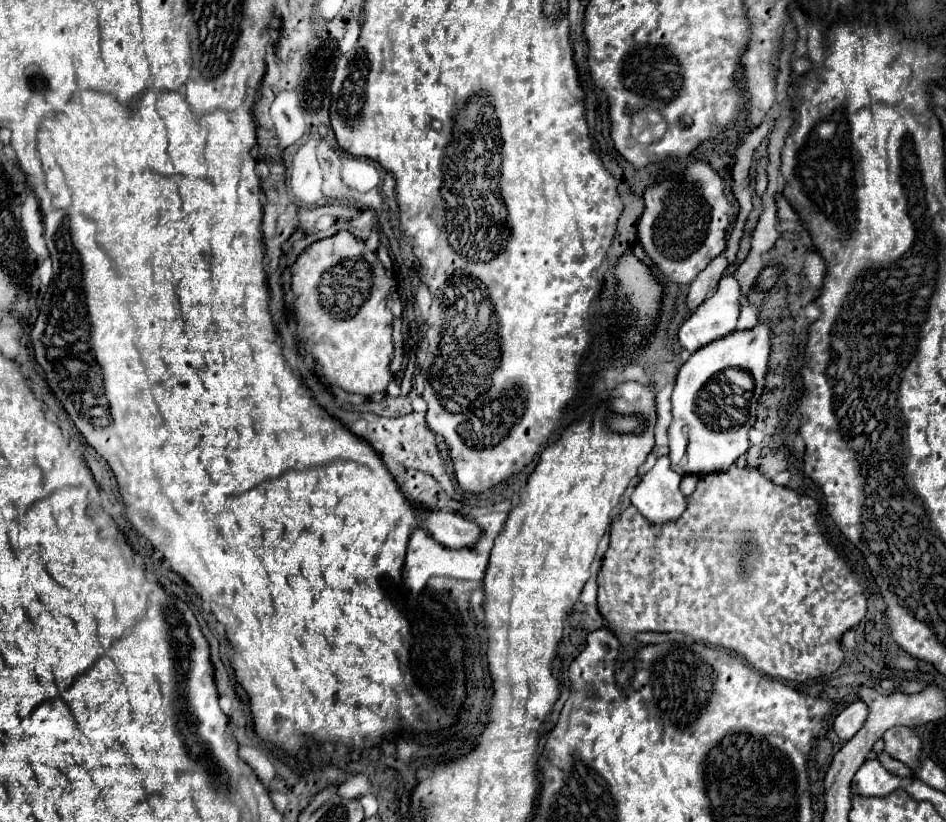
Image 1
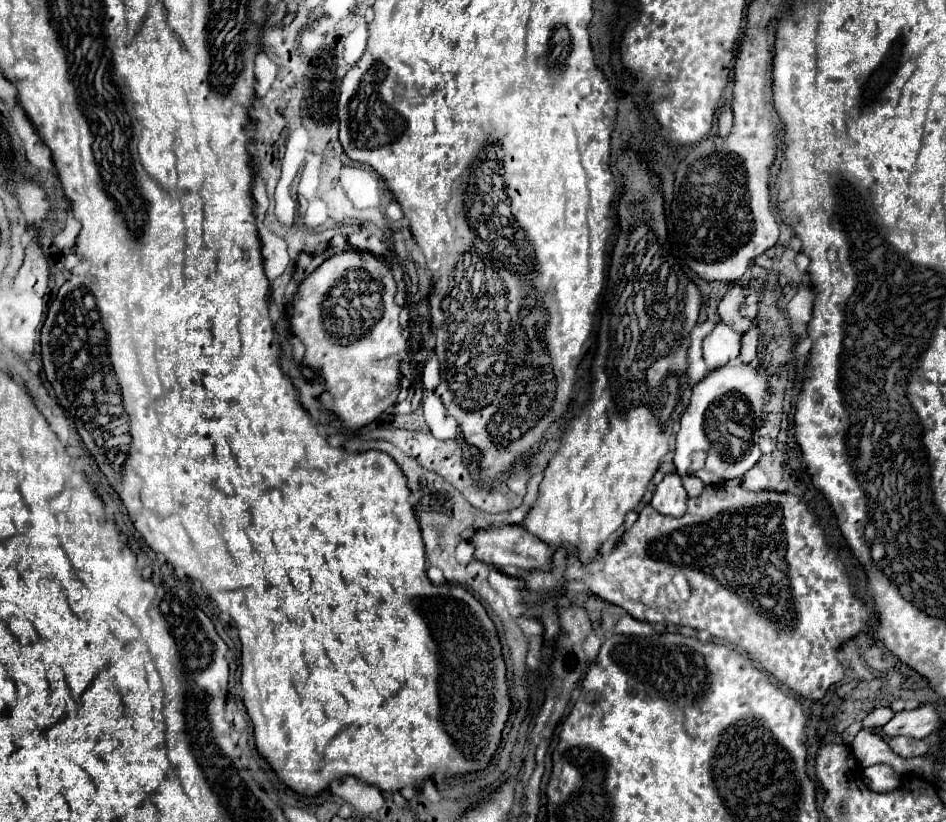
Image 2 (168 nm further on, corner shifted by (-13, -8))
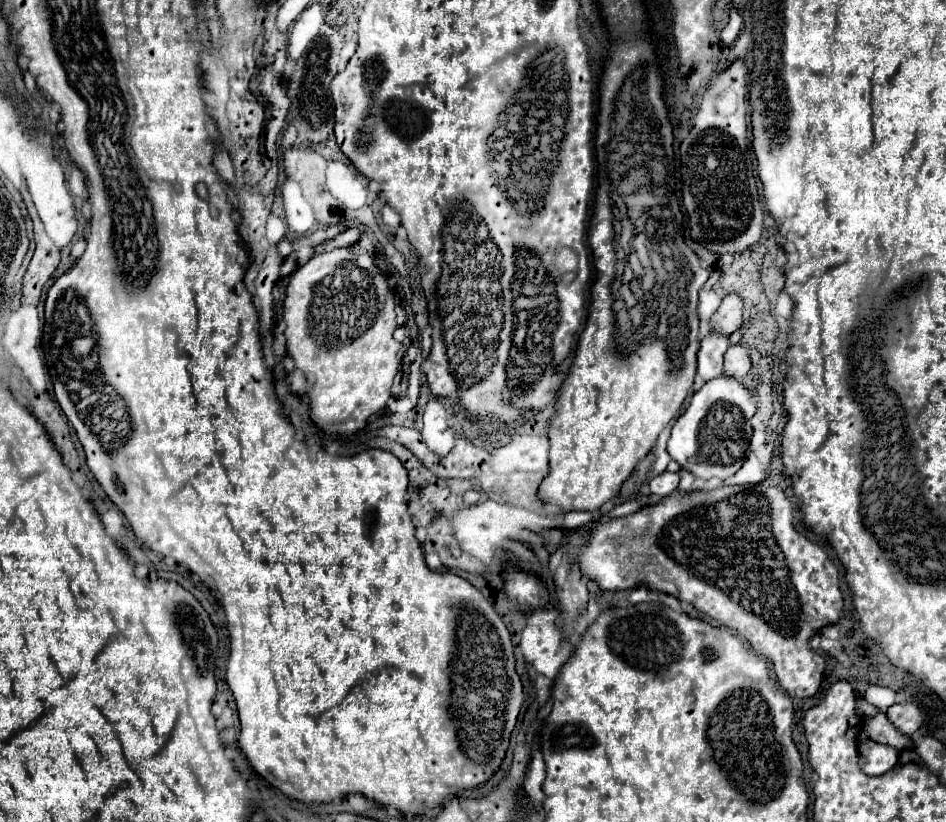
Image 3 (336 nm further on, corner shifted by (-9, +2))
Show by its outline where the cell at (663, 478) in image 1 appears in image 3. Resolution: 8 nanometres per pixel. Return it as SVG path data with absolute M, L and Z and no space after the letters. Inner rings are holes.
M665 471L665 473L657 475L655 479L651 479L649 485L651 485L651 493L653 495L659 495L659 497L671 495L677 489L677 485L679 485L679 473Z

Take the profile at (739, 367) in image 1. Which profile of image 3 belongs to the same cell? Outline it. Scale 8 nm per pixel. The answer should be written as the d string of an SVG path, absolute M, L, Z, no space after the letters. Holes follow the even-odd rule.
M727 375L711 379L693 393L685 413L675 421L667 441L667 451L683 469L691 471L699 479L727 479L735 475L747 459L753 435L749 419L753 415L755 403L741 381Z

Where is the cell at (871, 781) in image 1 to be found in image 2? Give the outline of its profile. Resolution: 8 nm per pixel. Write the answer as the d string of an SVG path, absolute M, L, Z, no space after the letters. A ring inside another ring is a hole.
M875 764L864 768L863 777L867 787L877 793L893 791L897 785L901 784L900 776L893 770L893 767L887 764Z

